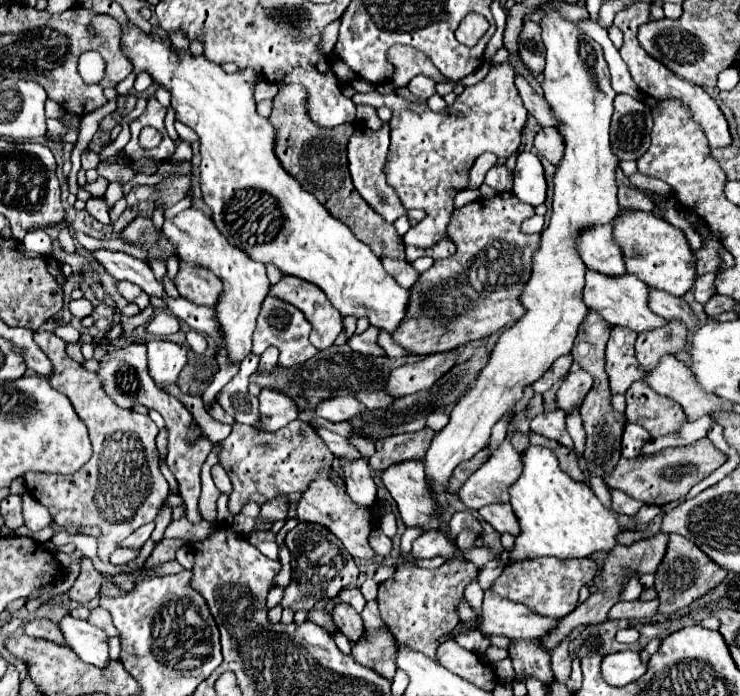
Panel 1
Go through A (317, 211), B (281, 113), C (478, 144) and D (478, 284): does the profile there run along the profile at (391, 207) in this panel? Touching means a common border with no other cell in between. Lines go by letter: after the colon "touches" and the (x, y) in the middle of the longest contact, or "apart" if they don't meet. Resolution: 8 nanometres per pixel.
A: apart
B: touches (355, 187)
C: touches (385, 174)
D: apart

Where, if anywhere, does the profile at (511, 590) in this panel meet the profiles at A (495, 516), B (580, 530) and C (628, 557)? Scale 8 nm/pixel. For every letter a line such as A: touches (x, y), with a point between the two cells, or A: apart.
A: apart
B: touches (548, 556)
C: touches (569, 612)

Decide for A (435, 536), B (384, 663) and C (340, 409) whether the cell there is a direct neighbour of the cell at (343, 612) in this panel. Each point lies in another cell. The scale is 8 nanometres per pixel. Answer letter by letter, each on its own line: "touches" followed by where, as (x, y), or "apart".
A: apart
B: touches (363, 629)
C: apart

